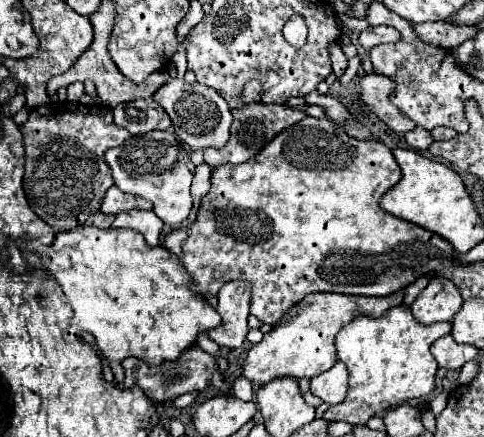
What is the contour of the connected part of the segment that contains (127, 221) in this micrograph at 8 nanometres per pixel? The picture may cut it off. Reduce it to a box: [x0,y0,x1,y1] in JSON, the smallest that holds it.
[113,209,163,247]

